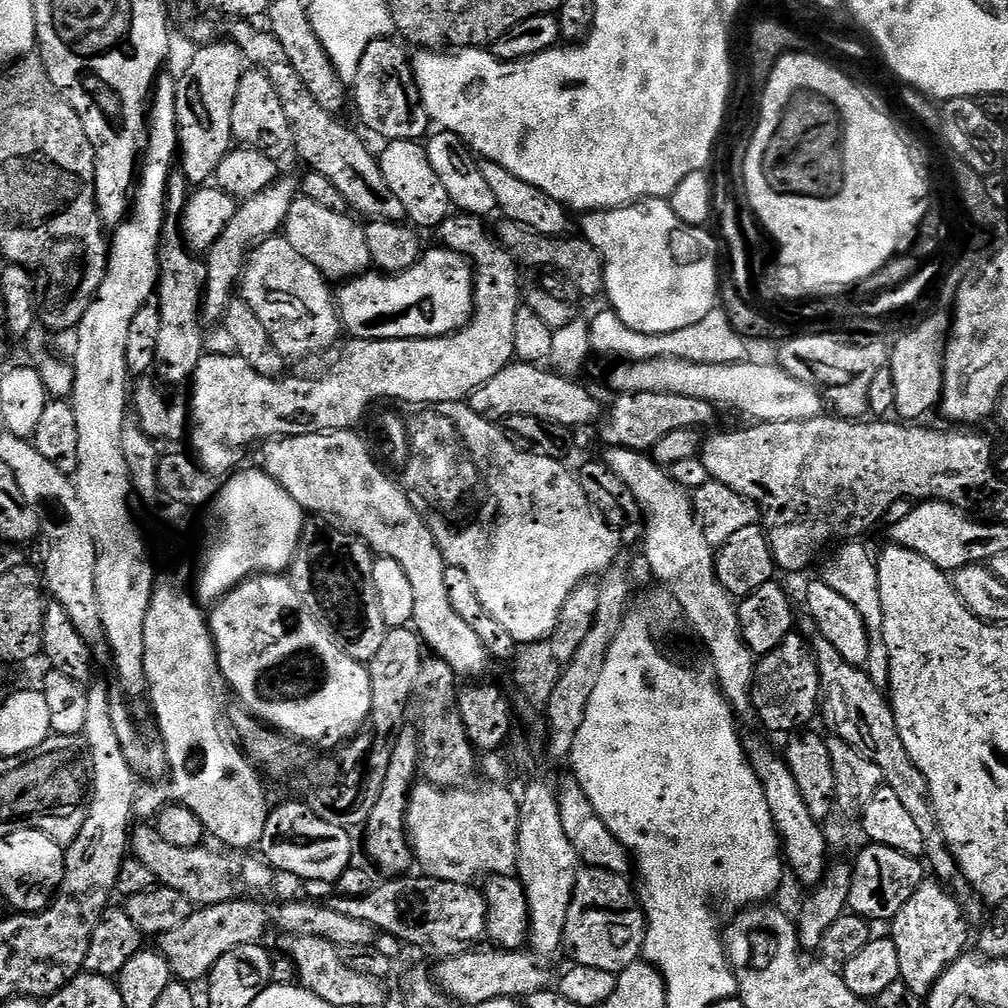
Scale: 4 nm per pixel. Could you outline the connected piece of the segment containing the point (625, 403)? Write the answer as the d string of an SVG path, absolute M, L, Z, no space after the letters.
M625 392L615 397L612 409L607 409L600 428L601 445L648 452L674 431L704 430L716 420L717 405L702 398L686 398L669 392Z

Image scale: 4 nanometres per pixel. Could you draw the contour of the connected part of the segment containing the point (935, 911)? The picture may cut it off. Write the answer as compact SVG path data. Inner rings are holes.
M935 878L925 879L921 884L916 897L904 907L895 918L890 921L890 939L898 950L900 959L899 983L910 986L914 994L927 998L932 992L933 986L942 978L942 974L948 967L962 955L965 955L968 944L968 923L963 903L945 885Z

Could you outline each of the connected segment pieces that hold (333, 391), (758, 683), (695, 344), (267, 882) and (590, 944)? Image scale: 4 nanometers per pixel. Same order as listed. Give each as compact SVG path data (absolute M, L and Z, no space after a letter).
M453 214L446 217L438 229L438 235L444 239L441 240L443 247L465 256L476 277L476 310L472 313L472 321L461 332L425 340L349 339L349 344L344 348L345 356L336 364L336 372L326 373L321 380L303 380L300 376L291 375L287 378L263 376L240 356L205 354L190 377L190 440L192 436L191 451L196 463L213 476L223 477L239 465L236 463L240 460L243 448L281 436L355 429L356 423L367 414L368 407L375 400L401 400L404 404L416 404L414 406L439 406L442 402L467 401L472 392L490 382L498 370L513 363L516 355L514 320L518 318L518 310L522 306L521 269L484 224L487 223L479 216Z
M793 630L770 654L759 657L756 680L752 683L752 704L761 722L772 732L792 734L807 729L815 716L817 719L822 708L819 664L812 645L799 631Z
M610 308L591 317L589 323L593 351L596 354L618 356L616 358L620 360L631 362L655 357L680 357L699 364L739 364L749 363L752 358L749 343L734 330L722 308L715 308L701 322L671 331L670 334L642 334L641 331L632 330Z
M151 823L144 824L141 828L133 827L130 832L131 855L146 862L146 866L150 866L157 885L178 890L194 906L205 908L214 906L218 902L235 900L243 893L240 892L243 888L271 886L274 869L267 860L263 858L255 860L252 854L229 854L227 851L208 847L170 846L170 842L166 842L166 838L162 838L160 831Z
M581 867L574 886L570 910L566 916L566 930L564 931L563 951L569 952L575 963L619 974L622 969L629 968L630 965L641 959L644 940L648 937L648 917L641 897L638 895L637 889L636 892L632 889L630 881L628 876L619 876L610 870Z

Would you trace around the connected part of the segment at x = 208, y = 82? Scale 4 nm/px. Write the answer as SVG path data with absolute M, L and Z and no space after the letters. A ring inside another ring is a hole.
M227 39L208 44L192 56L188 69L176 80L176 121L179 155L184 160L182 174L194 186L204 186L215 177L222 158L234 147L230 118L234 114L234 94L246 70L244 51Z

